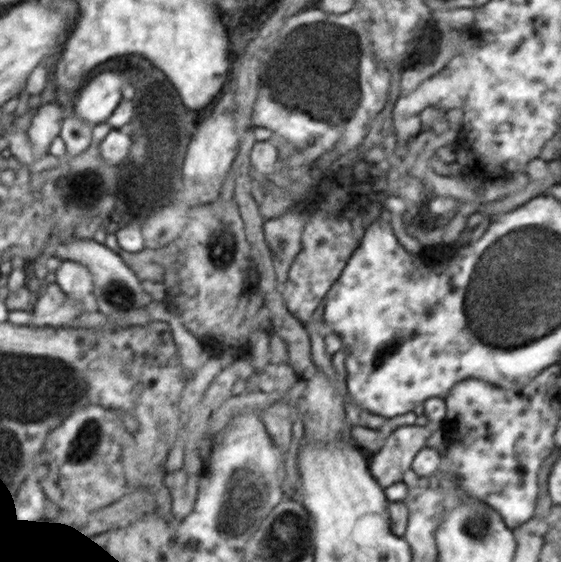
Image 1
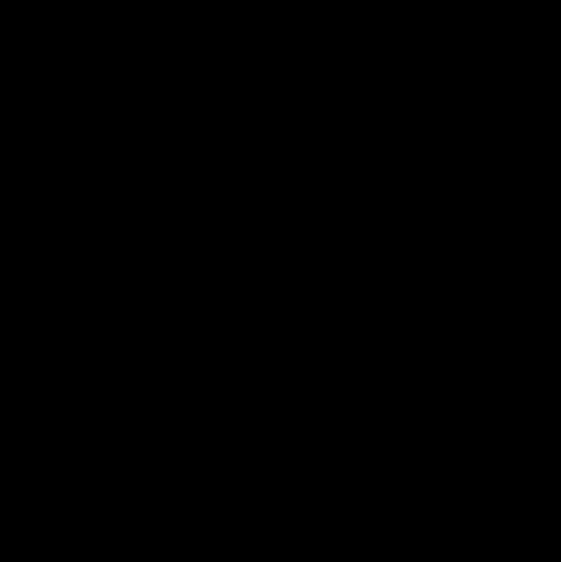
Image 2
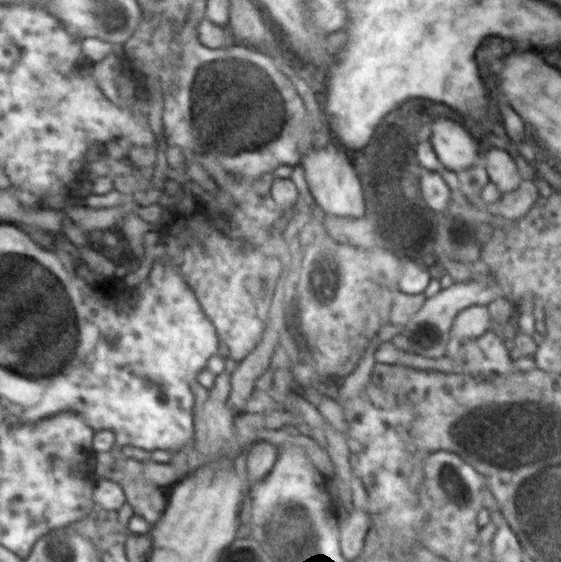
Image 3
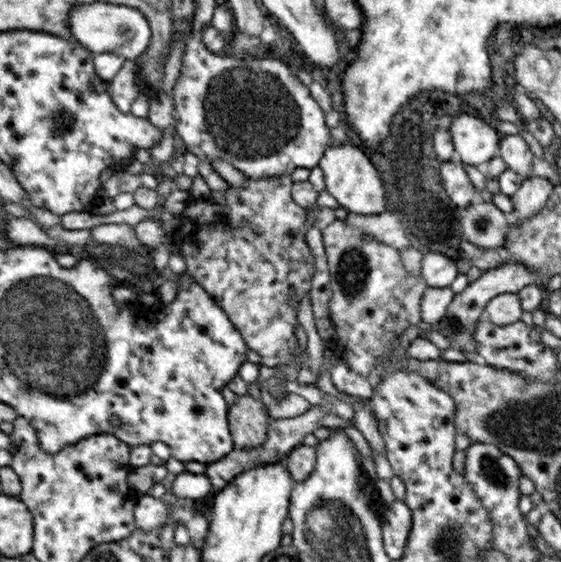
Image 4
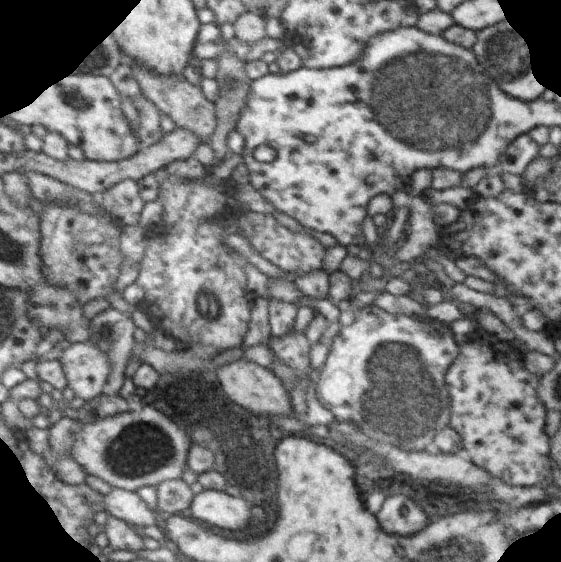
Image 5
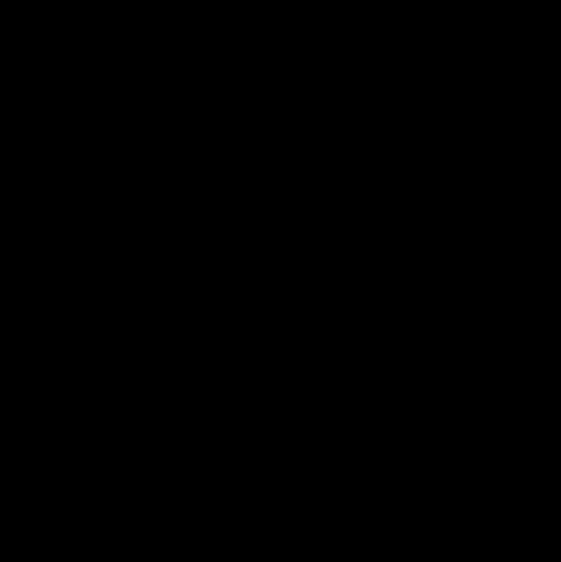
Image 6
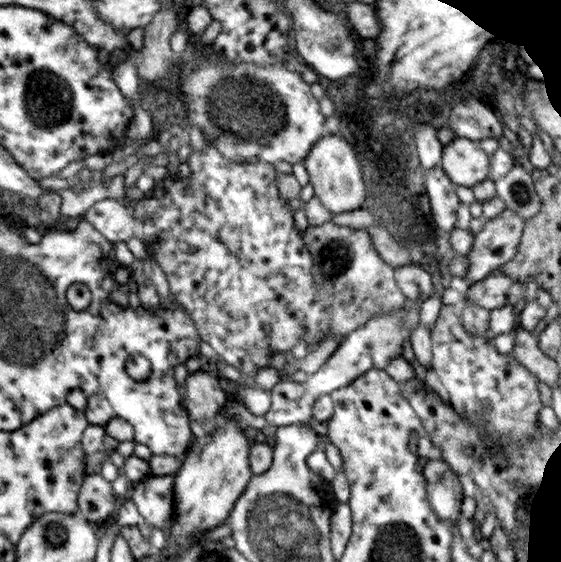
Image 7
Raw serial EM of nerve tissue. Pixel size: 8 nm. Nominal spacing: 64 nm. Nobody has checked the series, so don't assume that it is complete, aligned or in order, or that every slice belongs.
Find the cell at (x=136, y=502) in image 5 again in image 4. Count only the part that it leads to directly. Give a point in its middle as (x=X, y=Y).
(x=514, y=150)

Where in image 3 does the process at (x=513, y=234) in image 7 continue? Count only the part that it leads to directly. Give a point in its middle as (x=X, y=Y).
(x=515, y=204)

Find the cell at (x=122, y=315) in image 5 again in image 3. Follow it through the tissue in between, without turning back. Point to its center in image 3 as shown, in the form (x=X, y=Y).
(x=428, y=334)

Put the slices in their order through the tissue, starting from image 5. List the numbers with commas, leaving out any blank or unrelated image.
5, 1, 3, 4, 7

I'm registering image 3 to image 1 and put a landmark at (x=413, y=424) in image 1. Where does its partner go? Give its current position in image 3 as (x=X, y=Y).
(x=125, y=457)

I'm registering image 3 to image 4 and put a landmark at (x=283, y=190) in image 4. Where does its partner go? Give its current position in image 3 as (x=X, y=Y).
(x=263, y=185)

